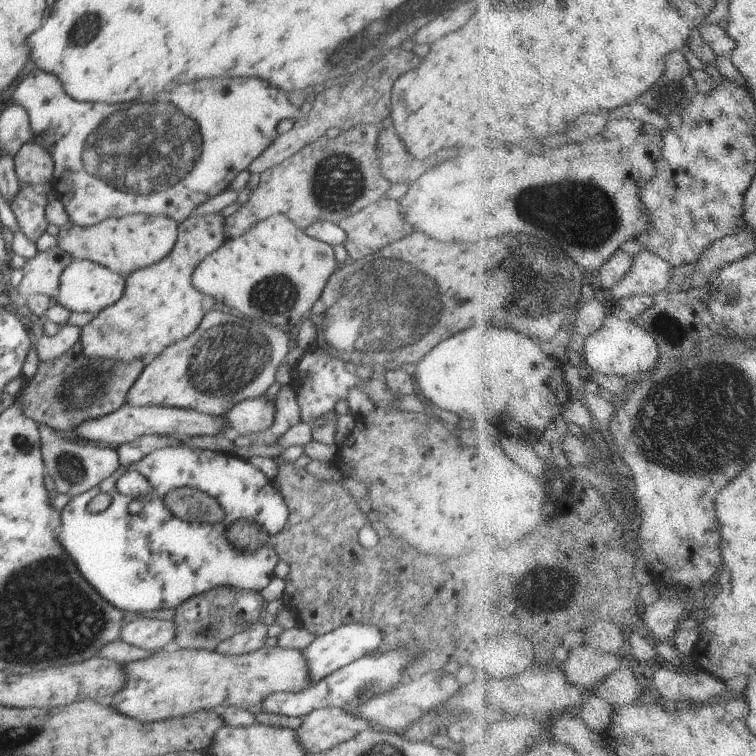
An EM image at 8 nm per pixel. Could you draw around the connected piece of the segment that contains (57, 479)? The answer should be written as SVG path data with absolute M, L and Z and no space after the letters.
M39 424L40 429L40 452L42 460L45 462L47 473L54 479L55 489L59 494L68 496L78 496L100 482L112 476L120 468L120 458L115 447L96 444L96 442L73 442L64 440L56 433L52 433L49 426Z

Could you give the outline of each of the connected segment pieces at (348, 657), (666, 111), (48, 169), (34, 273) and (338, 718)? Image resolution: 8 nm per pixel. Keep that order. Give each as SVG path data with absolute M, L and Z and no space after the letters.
M361 623L345 624L324 635L318 635L318 638L308 648L302 650L302 654L304 654L306 662L308 662L310 680L317 683L319 680L336 672L336 670L344 668L347 664L372 654L379 647L382 639L383 636L380 636L379 628L376 628L375 625Z
M686 51L672 52L664 78L640 99L650 110L667 119L670 129L683 123L681 116L698 96L699 87L692 72L694 68L688 64Z
M33 139L16 146L16 149L14 164L20 182L30 185L52 183L54 162L48 150Z
M58 246L40 251L34 258L26 260L22 267L22 281L13 294L21 294L27 298L34 294L57 296L60 276L73 259Z
M342 708L314 710L303 720L295 732L302 748L308 753L328 752L336 744L348 742L356 734L374 728L372 722Z

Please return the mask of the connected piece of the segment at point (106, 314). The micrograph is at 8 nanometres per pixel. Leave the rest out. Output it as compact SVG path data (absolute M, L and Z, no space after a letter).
M215 212L190 217L179 223L177 239L168 256L152 266L129 274L126 277L126 290L124 290L122 298L104 308L92 321L82 327L79 340L82 342L82 354L88 358L96 358L96 360L98 358L112 358L112 360L120 360L120 362L132 362L136 358L148 360L155 358L170 344L190 336L198 328L202 316L206 316L211 311L212 304L216 302L214 298L198 292L192 286L192 273L209 254L218 250L226 242L224 220L226 218L220 212Z

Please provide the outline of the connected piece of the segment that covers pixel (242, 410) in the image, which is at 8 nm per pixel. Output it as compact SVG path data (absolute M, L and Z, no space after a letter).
M266 394L248 398L236 404L228 414L223 414L228 422L227 433L236 436L264 432L272 426L276 412L276 398L268 399Z

